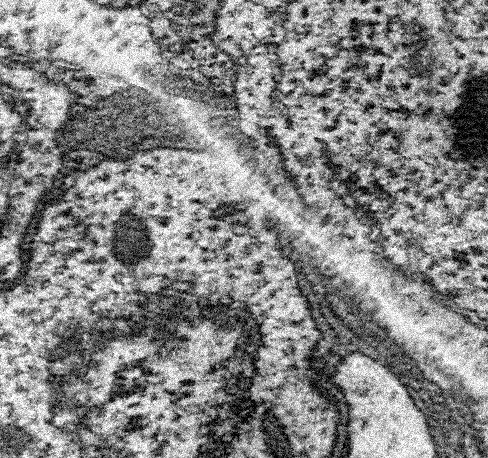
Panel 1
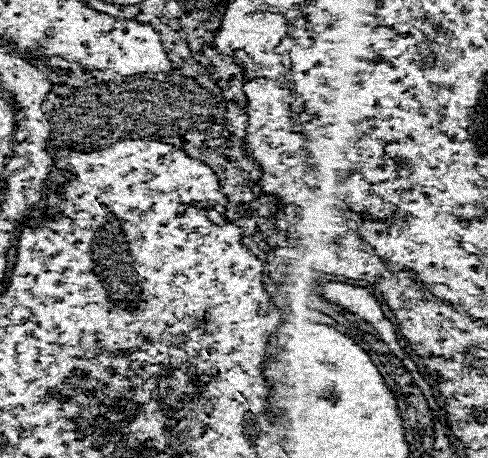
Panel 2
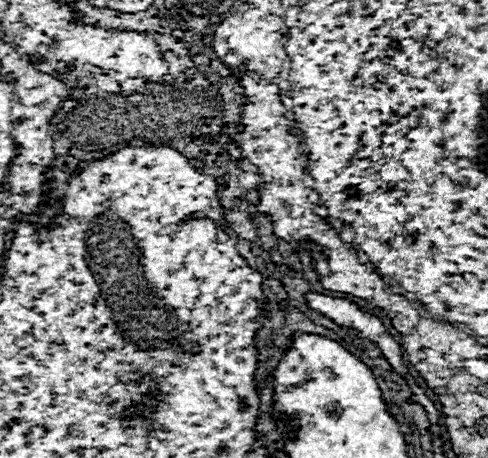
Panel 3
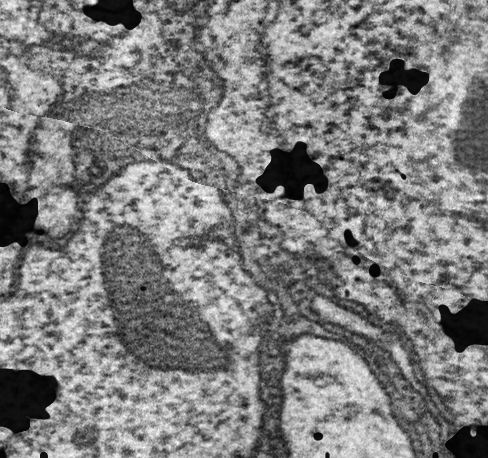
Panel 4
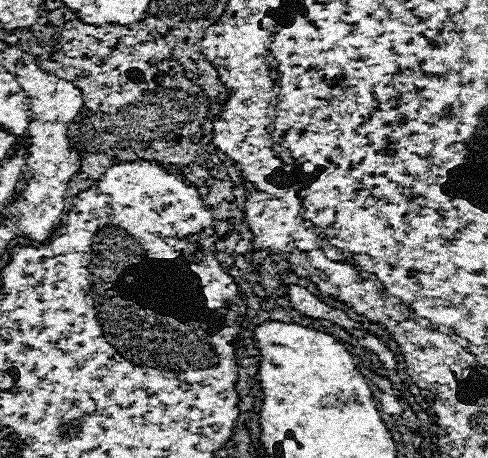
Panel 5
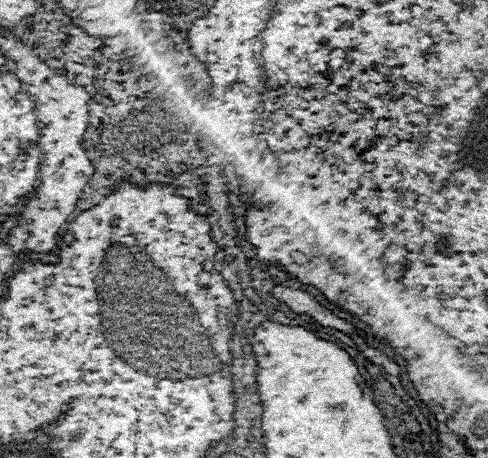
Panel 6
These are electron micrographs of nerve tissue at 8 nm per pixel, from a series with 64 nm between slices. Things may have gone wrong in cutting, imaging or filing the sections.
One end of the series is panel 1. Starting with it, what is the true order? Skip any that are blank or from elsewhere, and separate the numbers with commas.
1, 2, 3, 4, 5, 6

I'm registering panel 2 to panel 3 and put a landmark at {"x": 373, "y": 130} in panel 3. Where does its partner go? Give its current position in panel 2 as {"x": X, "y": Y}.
{"x": 366, "y": 115}

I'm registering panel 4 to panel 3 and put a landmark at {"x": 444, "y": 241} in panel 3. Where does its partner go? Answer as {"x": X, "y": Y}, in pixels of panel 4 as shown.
{"x": 429, "y": 234}

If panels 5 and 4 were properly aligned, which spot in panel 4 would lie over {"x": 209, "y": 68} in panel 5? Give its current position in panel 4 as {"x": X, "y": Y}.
{"x": 194, "y": 61}

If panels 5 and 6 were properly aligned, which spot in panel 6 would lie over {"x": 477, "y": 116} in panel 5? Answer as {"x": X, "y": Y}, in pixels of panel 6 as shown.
{"x": 471, "y": 110}

